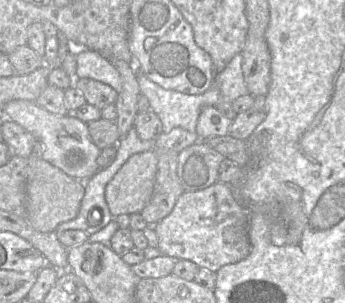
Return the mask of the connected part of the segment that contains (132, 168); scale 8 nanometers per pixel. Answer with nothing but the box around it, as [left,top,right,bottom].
[105,151,158,218]

